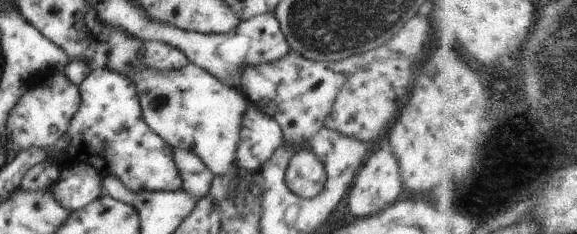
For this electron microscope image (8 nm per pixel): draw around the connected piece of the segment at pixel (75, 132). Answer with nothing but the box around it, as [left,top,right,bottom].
[47,69,182,193]

